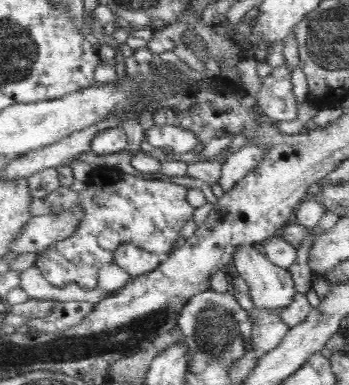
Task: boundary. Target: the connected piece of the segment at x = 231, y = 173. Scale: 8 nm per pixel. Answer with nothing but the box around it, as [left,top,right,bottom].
[218,143,264,193]

